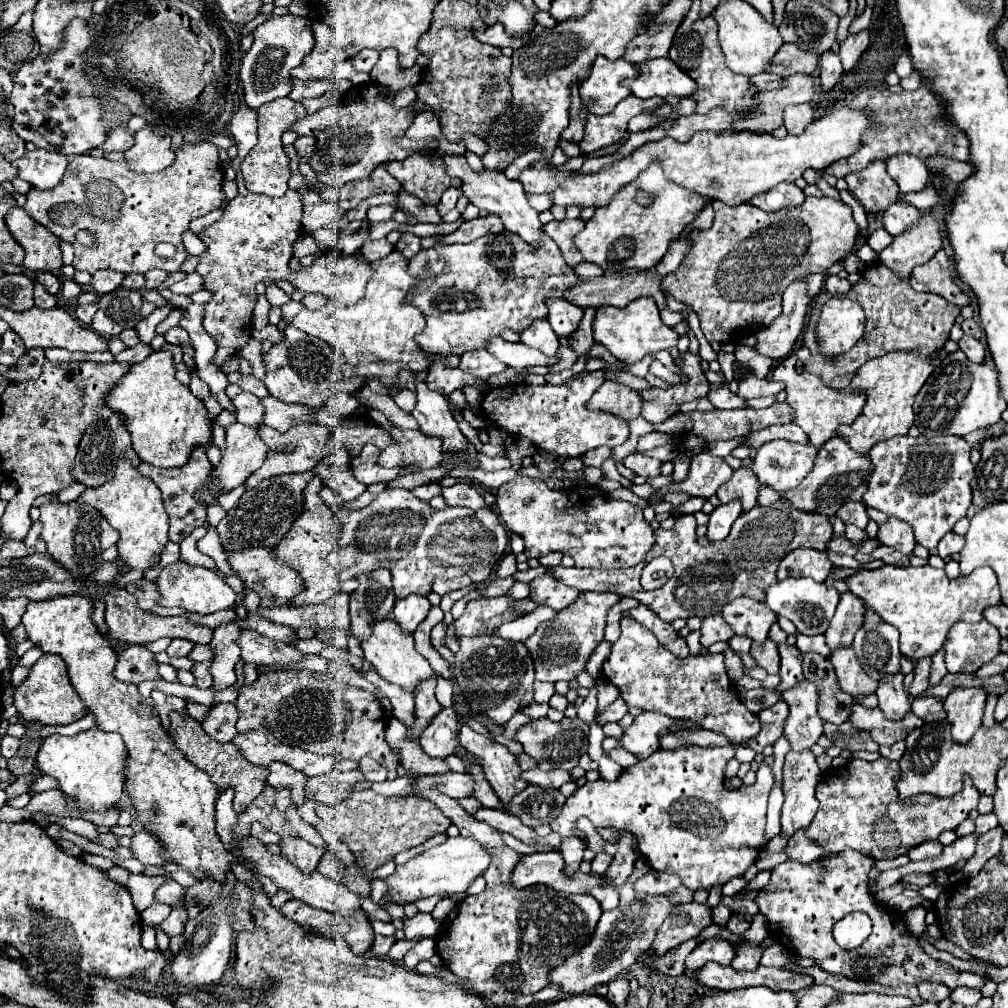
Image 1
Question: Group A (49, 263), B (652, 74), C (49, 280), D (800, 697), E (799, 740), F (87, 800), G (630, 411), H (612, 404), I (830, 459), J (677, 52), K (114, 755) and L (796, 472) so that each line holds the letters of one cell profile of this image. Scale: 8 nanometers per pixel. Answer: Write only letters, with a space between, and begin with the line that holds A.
A
B
C
D E
F K
G H
I
J
L

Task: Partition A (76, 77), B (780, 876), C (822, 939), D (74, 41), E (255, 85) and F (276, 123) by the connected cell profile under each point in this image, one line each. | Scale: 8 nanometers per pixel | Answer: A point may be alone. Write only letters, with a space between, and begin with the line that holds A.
A D
B C
E
F

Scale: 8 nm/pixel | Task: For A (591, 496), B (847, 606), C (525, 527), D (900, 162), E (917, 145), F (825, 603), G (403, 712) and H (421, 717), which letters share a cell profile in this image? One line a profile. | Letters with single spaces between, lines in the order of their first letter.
A C
B
D
E
F
G
H

